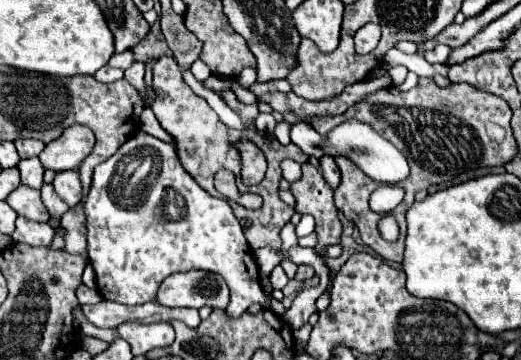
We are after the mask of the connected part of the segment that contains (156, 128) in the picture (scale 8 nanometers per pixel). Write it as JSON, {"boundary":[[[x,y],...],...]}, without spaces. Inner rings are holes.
{"boundary":[[[145,108],[145,110],[141,112],[141,130],[145,130],[145,132],[151,134],[151,136],[157,136],[157,138],[161,138],[161,140],[173,142],[171,136],[167,136],[167,132],[161,130],[161,124],[157,122],[157,118],[155,118],[155,114],[153,114],[151,108]]]}

